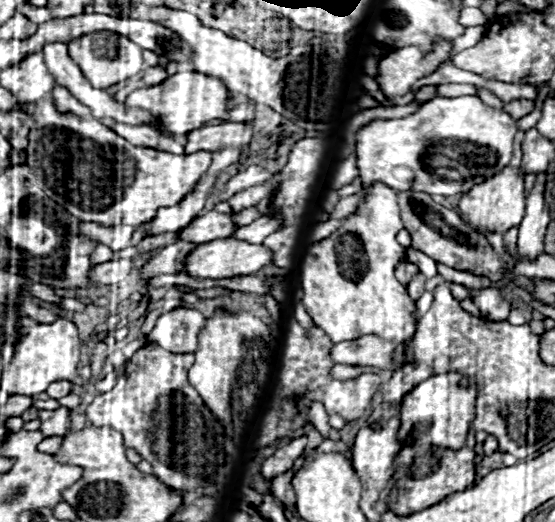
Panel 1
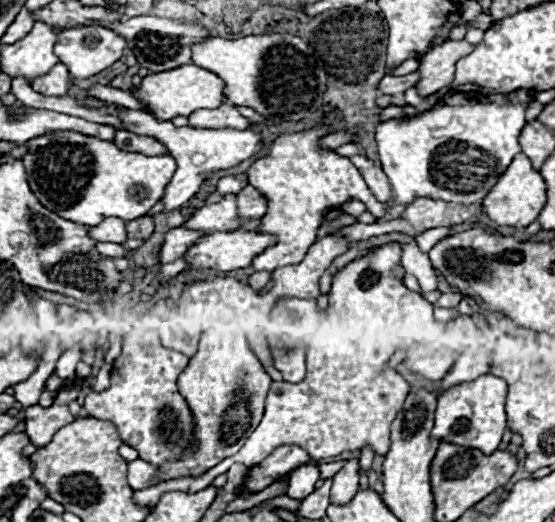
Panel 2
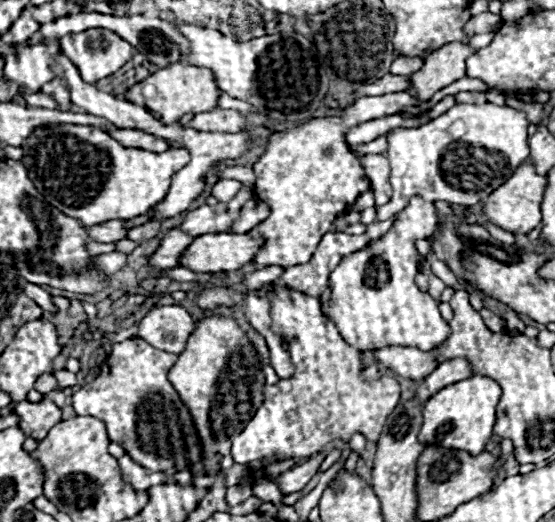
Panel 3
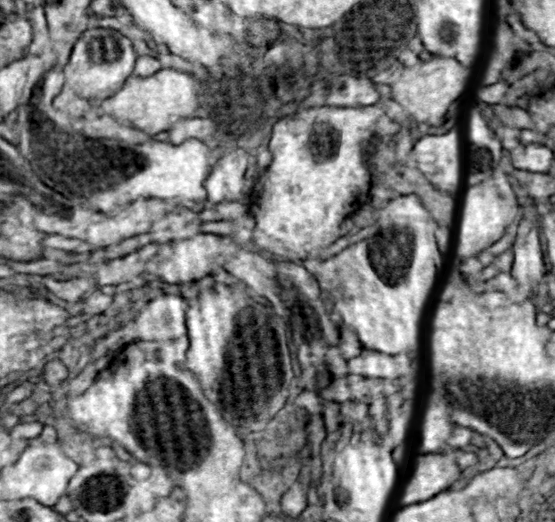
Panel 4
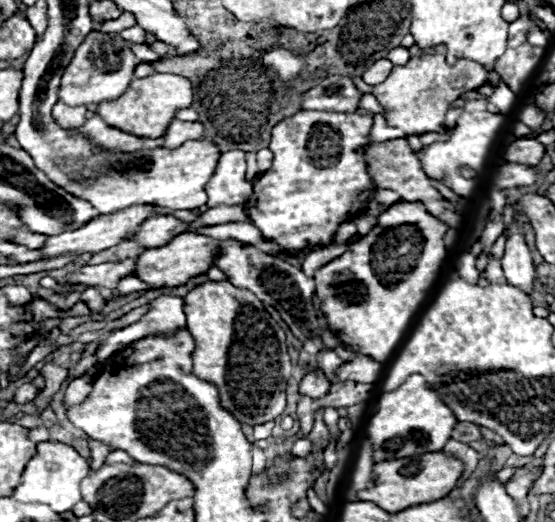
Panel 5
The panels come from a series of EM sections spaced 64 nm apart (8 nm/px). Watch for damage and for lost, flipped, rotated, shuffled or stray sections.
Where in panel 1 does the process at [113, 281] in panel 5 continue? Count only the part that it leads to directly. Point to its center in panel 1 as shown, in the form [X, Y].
[172, 260]

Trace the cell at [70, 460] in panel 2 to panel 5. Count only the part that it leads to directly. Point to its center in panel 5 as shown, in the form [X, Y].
[121, 493]

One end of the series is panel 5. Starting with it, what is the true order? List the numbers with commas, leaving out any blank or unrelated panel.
5, 4, 1, 3, 2

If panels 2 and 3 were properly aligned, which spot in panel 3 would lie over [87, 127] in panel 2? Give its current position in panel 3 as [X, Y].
[95, 128]

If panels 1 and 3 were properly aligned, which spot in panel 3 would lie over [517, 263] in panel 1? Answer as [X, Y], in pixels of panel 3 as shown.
[533, 269]

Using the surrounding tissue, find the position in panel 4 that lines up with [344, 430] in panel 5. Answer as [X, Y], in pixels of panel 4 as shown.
[343, 424]

